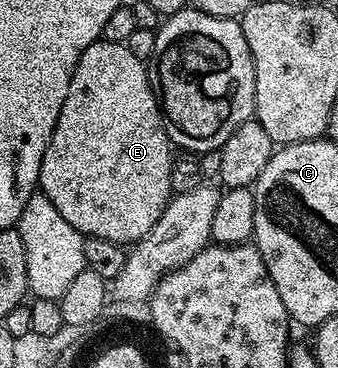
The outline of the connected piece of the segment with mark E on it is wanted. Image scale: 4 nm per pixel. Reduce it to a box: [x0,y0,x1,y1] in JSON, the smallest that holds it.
[38,40,173,247]

